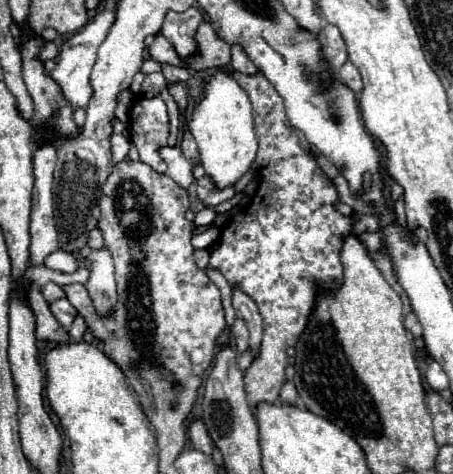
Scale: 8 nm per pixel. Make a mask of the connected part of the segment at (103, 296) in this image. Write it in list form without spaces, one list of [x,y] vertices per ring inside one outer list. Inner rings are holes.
[[[102,248],[102,250],[90,250],[88,262],[90,262],[90,278],[86,282],[86,288],[90,292],[94,308],[100,316],[112,316],[112,310],[118,302],[112,258],[108,250]]]

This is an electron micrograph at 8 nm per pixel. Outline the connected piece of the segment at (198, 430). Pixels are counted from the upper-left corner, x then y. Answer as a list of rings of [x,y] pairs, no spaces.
[[[194,418],[190,422],[190,428],[188,430],[190,430],[190,444],[196,450],[200,450],[204,454],[212,454],[214,452],[212,438],[210,438],[210,434],[208,434],[208,430],[206,430],[206,426],[204,426],[204,422],[200,418]]]

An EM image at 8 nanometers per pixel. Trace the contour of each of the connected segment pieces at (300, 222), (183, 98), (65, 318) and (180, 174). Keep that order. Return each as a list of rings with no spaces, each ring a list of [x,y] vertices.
[[[232,70],[232,78],[240,84],[240,88],[248,94],[252,102],[254,130],[260,144],[256,166],[260,170],[262,180],[256,190],[258,196],[250,200],[248,208],[224,224],[226,228],[222,228],[218,244],[214,246],[214,252],[210,254],[210,266],[218,268],[232,286],[240,286],[258,304],[258,310],[264,320],[264,336],[262,336],[260,350],[254,356],[252,366],[244,372],[246,396],[248,396],[250,408],[256,410],[258,402],[278,400],[278,392],[284,382],[284,368],[288,364],[286,348],[294,346],[298,338],[302,336],[308,324],[308,318],[312,310],[316,308],[318,294],[326,290],[336,290],[342,286],[344,274],[342,274],[342,262],[340,262],[340,248],[344,244],[344,238],[358,236],[358,240],[370,252],[378,252],[382,248],[382,238],[380,238],[380,232],[356,234],[354,216],[344,216],[336,210],[334,204],[338,202],[338,190],[334,182],[316,164],[314,148],[306,142],[304,136],[300,136],[300,132],[296,132],[294,126],[290,126],[284,114],[284,104],[280,94],[264,78],[264,74],[256,72],[254,76],[250,76],[250,74]]]
[[[174,84],[174,86],[170,86],[170,94],[172,94],[174,100],[178,102],[180,110],[184,110],[186,104],[188,104],[188,92],[186,92],[186,86],[184,86],[184,84]]]
[[[60,298],[60,300],[52,302],[52,304],[50,304],[50,312],[52,312],[52,316],[54,316],[64,328],[70,328],[74,316],[78,314],[76,308],[74,308],[66,298]]]
[[[164,146],[160,150],[160,156],[164,158],[164,162],[168,164],[168,170],[166,170],[166,176],[170,176],[176,184],[180,184],[182,188],[188,188],[192,182],[194,182],[194,176],[192,176],[192,164],[184,158],[182,150],[180,148],[170,148],[170,146]]]

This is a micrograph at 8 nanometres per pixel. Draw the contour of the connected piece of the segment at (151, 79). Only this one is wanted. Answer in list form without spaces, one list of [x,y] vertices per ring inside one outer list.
[[[160,72],[148,74],[146,80],[142,82],[142,92],[144,92],[144,96],[156,96],[156,94],[160,94],[162,88],[164,88],[164,76],[162,76]]]

